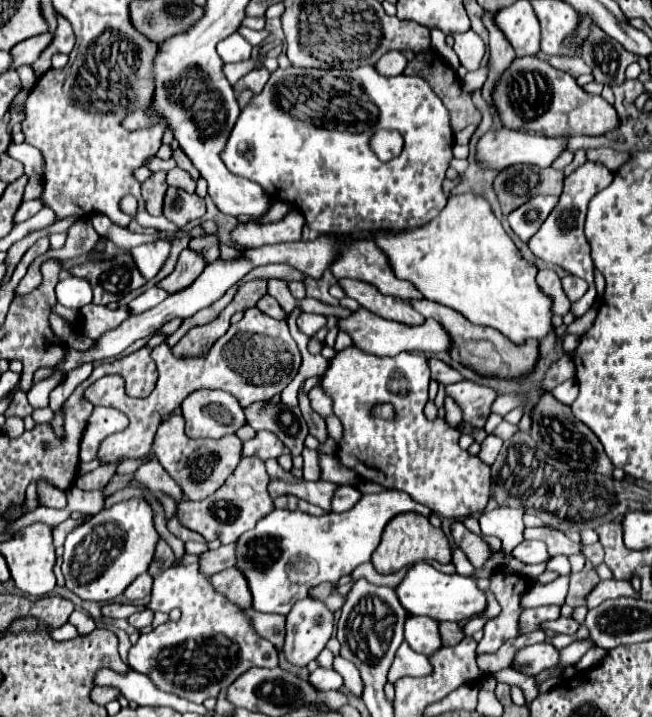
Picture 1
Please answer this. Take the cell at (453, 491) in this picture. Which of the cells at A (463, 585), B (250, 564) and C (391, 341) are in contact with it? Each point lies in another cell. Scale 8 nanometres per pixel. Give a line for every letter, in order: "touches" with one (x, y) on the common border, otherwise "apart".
A: apart
B: touches (411, 497)
C: touches (388, 356)

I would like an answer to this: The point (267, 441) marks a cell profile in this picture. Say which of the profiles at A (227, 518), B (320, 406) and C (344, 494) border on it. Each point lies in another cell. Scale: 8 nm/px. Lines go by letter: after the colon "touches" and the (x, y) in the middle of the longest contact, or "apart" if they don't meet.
A: touches (254, 456)
B: apart
C: apart

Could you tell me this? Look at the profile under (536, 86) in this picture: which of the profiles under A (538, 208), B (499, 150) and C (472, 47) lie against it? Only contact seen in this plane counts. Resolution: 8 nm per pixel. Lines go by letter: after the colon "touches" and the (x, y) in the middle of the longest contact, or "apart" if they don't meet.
A: apart
B: touches (535, 133)
C: apart

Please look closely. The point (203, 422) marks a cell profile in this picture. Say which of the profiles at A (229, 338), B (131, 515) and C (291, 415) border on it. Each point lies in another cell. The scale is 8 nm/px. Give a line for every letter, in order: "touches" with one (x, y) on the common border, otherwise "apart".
A: touches (213, 388)
B: apart
C: touches (245, 415)

